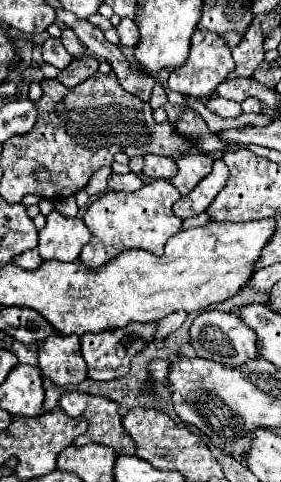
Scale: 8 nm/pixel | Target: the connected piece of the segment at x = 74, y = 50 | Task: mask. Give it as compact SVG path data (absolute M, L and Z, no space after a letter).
M69 28L63 30L61 42L63 42L65 50L67 50L71 56L75 56L75 58L81 58L81 56L87 52L87 46L83 46L83 42L79 42L77 34L75 34L73 30L69 30Z

